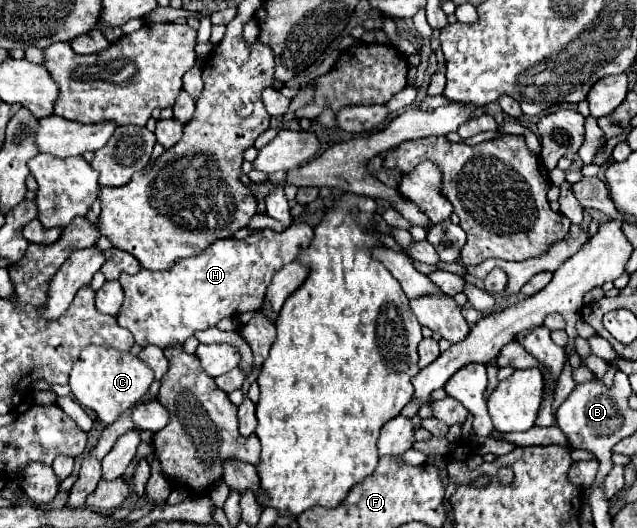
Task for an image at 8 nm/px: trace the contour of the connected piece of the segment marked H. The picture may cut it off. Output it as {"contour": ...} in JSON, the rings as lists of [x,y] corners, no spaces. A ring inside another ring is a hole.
{"contour":[[[292,221],[282,233],[262,229],[242,241],[216,241],[198,257],[178,261],[168,271],[142,269],[136,275],[122,273],[118,281],[124,289],[124,303],[118,323],[134,335],[140,347],[158,345],[166,349],[170,343],[184,343],[196,331],[208,329],[224,317],[258,311],[274,273],[292,263],[300,255],[300,249],[310,245],[312,237],[314,233],[308,223]]]}

